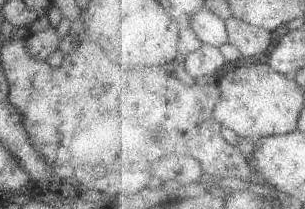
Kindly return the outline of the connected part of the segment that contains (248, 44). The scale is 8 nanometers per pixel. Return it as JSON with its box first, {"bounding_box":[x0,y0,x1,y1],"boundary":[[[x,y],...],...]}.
{"bounding_box":[227,16,274,60],"boundary":[[[235,16],[227,19],[231,34],[231,42],[242,56],[255,60],[265,58],[266,51],[274,43],[274,33],[268,29],[237,19]]]}

